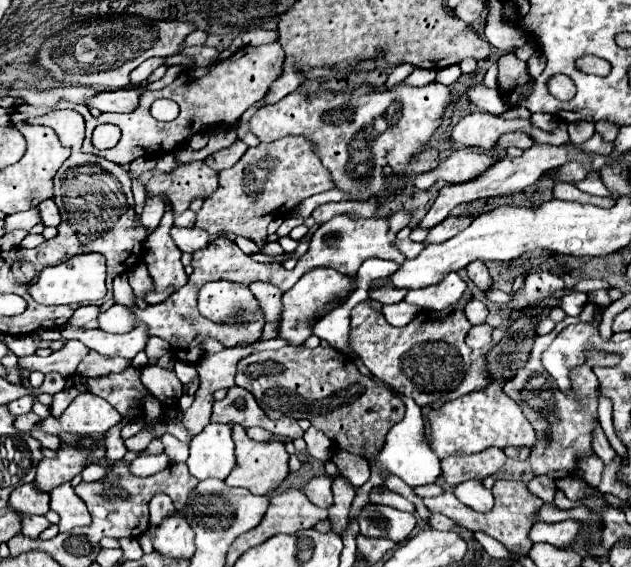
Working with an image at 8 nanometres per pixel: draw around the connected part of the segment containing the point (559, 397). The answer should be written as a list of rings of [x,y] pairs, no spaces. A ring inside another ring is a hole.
[[[589,302],[585,306],[585,310],[581,312],[581,316],[565,318],[563,322],[557,322],[557,326],[549,334],[539,336],[535,340],[529,364],[525,364],[525,368],[521,368],[517,372],[517,376],[503,386],[503,390],[521,406],[523,414],[527,416],[527,420],[533,424],[533,428],[537,432],[537,442],[531,448],[531,456],[529,456],[529,462],[531,462],[531,468],[533,468],[535,476],[545,474],[545,476],[549,476],[553,480],[565,478],[565,476],[575,474],[579,458],[595,456],[593,446],[591,446],[593,428],[599,424],[599,418],[597,418],[597,398],[595,398],[595,388],[597,388],[595,374],[591,372],[589,366],[579,366],[579,368],[571,370],[571,386],[575,388],[575,392],[579,392],[583,396],[583,402],[577,402],[573,398],[567,398],[557,388],[557,382],[553,380],[553,376],[549,376],[549,372],[541,364],[541,354],[549,348],[549,340],[553,340],[569,324],[591,320],[595,310],[597,310],[597,304]]]

